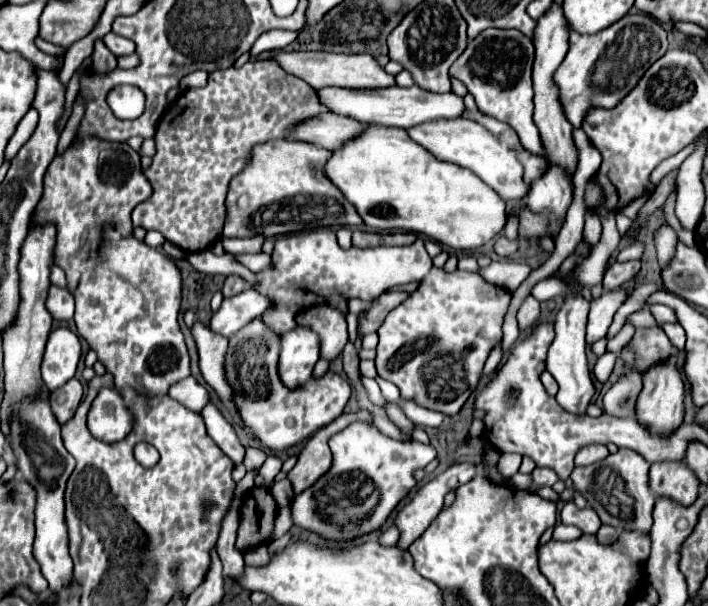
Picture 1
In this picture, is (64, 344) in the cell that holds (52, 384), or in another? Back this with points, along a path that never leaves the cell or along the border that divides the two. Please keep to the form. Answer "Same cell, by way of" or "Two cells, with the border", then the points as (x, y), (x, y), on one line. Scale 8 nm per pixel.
Same cell, by way of (70, 366)

